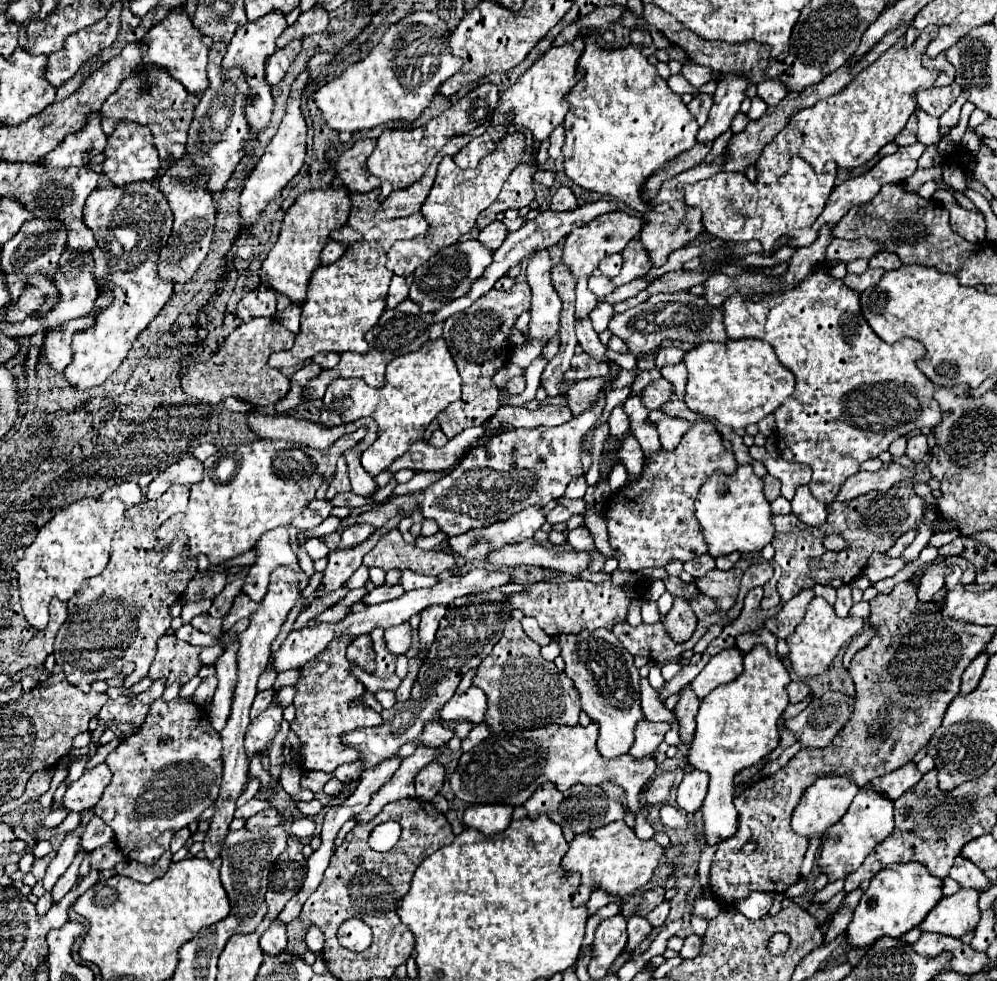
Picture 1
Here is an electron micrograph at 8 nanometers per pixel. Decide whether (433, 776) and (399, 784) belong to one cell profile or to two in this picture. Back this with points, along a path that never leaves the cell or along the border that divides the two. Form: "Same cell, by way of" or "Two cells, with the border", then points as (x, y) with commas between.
Two cells, with the border (416, 797), (416, 790), (414, 787), (415, 776), (417, 776), (417, 774), (423, 768), (425, 768), (425, 766), (428, 766), (431, 762), (437, 760)

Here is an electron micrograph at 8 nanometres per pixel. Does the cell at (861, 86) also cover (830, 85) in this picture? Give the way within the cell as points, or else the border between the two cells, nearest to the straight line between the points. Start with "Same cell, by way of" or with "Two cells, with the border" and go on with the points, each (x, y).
Two cells, with the border (789, 121), (799, 110), (813, 107), (817, 102), (822, 102), (845, 90), (865, 68), (868, 68), (877, 58), (880, 58), (889, 48), (896, 44)

